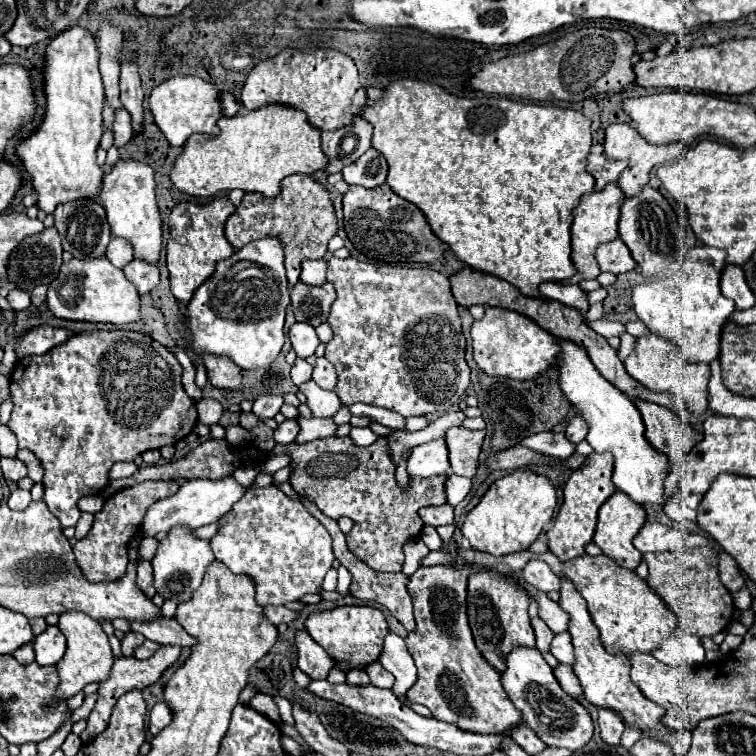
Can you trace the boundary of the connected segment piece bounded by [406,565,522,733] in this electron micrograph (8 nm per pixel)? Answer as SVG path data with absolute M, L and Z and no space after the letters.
M420 567L416 573L408 577L408 591L412 595L414 603L414 617L416 617L416 631L408 633L406 647L418 667L418 681L408 691L408 699L414 703L426 705L432 711L432 717L438 721L452 723L464 731L472 733L510 733L510 727L522 723L520 711L512 705L508 699L498 671L494 671L486 659L480 655L480 651L474 645L472 631L468 627L466 617L466 585L468 585L468 573L458 571L452 567Z

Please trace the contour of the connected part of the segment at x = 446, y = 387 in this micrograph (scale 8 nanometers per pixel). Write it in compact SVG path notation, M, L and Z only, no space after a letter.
M332 257L326 279L334 285L338 297L328 315L334 337L328 341L324 357L336 367L336 395L344 405L366 403L410 417L444 413L462 399L470 385L470 369L464 361L466 341L448 277L428 267L372 265L354 257Z

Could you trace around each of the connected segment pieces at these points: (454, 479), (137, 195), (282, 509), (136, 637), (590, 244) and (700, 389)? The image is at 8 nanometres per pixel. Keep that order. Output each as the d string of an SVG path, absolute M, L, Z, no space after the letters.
M454 473L448 475L446 479L446 495L448 495L448 503L450 505L458 505L472 489L472 481L466 477L458 477Z
M120 159L102 179L100 205L106 209L106 219L114 237L126 239L134 249L134 259L158 267L162 249L162 217L154 197L154 171L140 161Z
M252 487L244 493L234 509L220 519L220 531L212 539L212 551L218 561L222 561L230 571L238 575L248 575L256 581L256 601L264 605L286 605L298 601L306 593L318 593L324 575L330 571L334 553L332 539L324 527L304 509L298 499L290 499L276 487Z
M130 631L130 633L124 635L124 639L122 639L122 653L124 653L126 657L130 657L130 655L134 653L134 649L136 649L138 645L142 645L142 643L144 643L144 635Z
M608 183L602 191L594 191L584 195L580 205L574 209L572 221L572 261L576 263L576 275L568 279L568 283L580 283L584 279L596 279L600 275L600 267L596 263L598 245L612 241L618 237L618 219L620 219L620 203L624 201L624 193L616 183Z
M644 335L636 337L634 351L628 355L624 361L624 369L630 377L634 377L638 383L652 391L668 393L674 395L676 399L682 399L688 409L696 415L702 415L708 409L708 399L706 399L706 385L710 379L710 367L706 363L688 363L686 359L680 359L680 351L666 339L660 339L658 335Z

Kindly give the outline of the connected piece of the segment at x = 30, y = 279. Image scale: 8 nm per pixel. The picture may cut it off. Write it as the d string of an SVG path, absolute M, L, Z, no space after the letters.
M54 227L26 237L8 261L8 283L32 291L36 285L48 285L56 279L62 265L62 245Z

